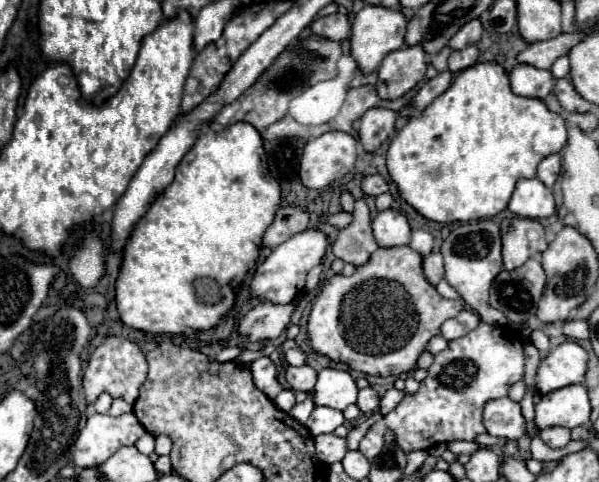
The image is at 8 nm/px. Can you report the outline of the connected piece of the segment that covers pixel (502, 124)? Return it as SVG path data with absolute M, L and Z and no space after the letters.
M477 63L465 71L461 71L455 81L451 83L451 87L439 95L431 105L427 105L419 115L411 117L407 121L407 125L395 133L395 137L391 139L391 145L387 149L387 171L393 179L393 183L399 189L399 197L405 199L419 215L423 215L429 221L437 221L437 223L453 223L453 221L475 221L475 219L493 219L497 213L501 213L507 203L509 197L515 189L515 183L519 179L533 179L537 173L537 165L541 159L545 159L547 155L559 153L563 149L567 141L567 129L565 129L565 121L561 115L553 113L547 109L547 105L541 99L527 99L527 97L519 97L515 93L511 93L511 85L509 85L509 77L505 73L505 69L499 63Z

